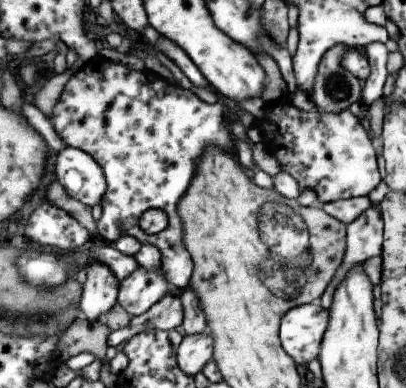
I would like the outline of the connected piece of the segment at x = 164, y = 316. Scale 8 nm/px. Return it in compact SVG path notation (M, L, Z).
M170 288L150 309L139 316L133 316L132 321L122 329L110 332L107 342L110 347L129 340L134 334L159 329L170 331L180 329L183 324L183 303L181 297L184 290Z

